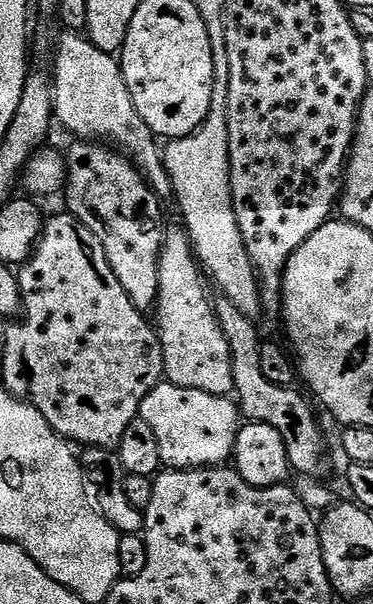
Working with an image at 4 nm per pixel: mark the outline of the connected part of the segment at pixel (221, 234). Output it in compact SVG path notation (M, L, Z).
M225 72L215 73L214 95L211 97L208 115L209 125L193 136L167 141L166 150L164 146L164 162L166 158L166 170L170 173L170 182L174 185L174 194L178 197L179 208L182 209L182 218L186 221L184 229L190 235L194 256L198 259L201 269L208 275L211 283L214 281L222 289L219 290L221 297L232 300L232 304L236 304L240 312L254 316L262 310L258 276L242 243L240 228L236 224L236 212L230 191L230 140L223 136L226 128L229 79L229 74Z

